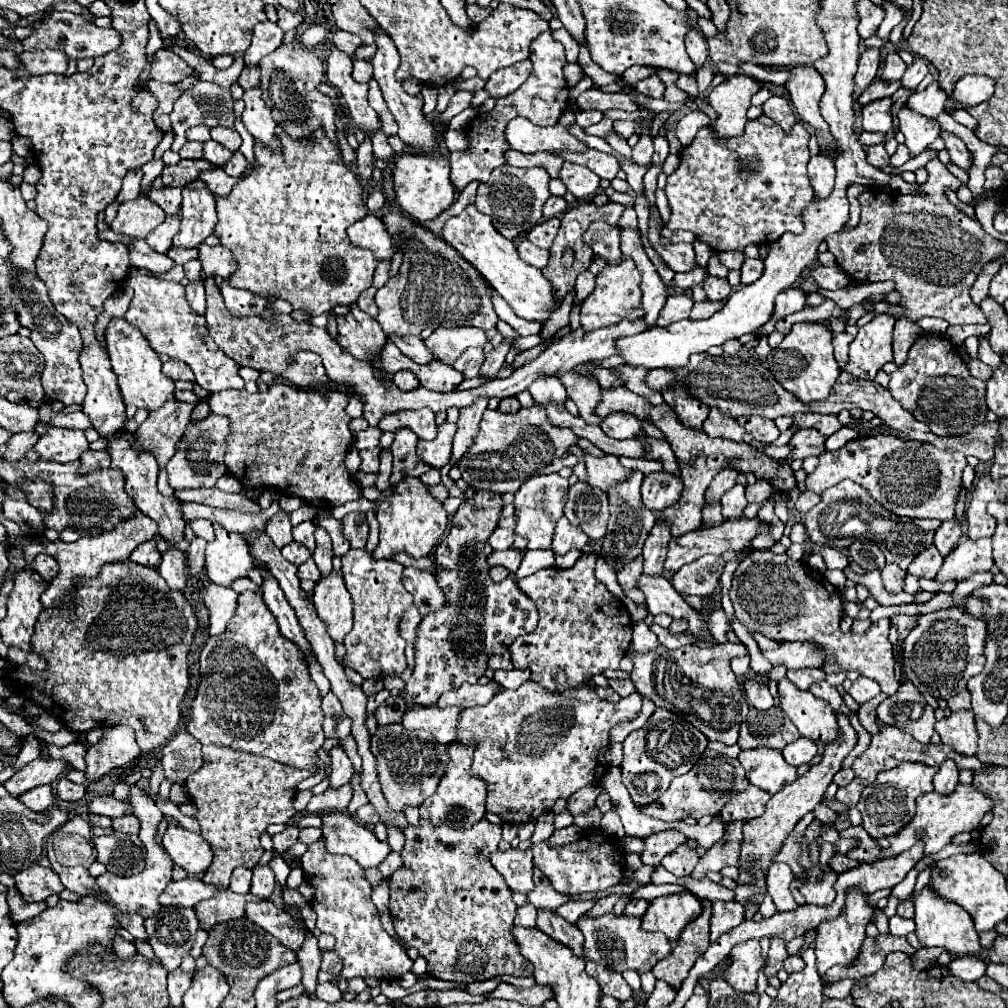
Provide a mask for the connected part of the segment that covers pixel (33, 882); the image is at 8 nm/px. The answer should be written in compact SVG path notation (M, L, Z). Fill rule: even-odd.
M39 864L17 872L15 882L27 902L43 902L47 896L61 894L65 888L51 868L43 868Z

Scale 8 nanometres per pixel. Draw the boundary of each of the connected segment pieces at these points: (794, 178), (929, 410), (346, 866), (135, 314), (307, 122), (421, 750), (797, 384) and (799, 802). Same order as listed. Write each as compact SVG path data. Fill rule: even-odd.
M749 120L745 132L737 138L717 138L713 128L701 128L695 140L681 150L679 170L667 178L665 194L671 208L671 218L665 226L669 230L693 232L715 252L743 250L749 244L771 244L785 232L801 234L805 228L801 210L813 198L813 188L807 176L807 142L809 132L801 122L793 126L791 134L785 134L777 124L765 126L759 120Z
M923 334L911 348L905 366L891 374L891 396L901 402L919 422L925 422L933 434L939 436L963 436L973 426L985 422L985 382L973 378L959 356L957 346L943 334Z
M317 840L309 844L309 850L301 856L301 866L305 880L315 888L311 906L317 912L317 928L337 938L335 952L343 960L341 976L345 980L355 976L393 980L411 970L413 960L407 956L405 948L383 930L377 908L371 902L371 884L367 882L363 868L353 858L333 856L325 850L325 842Z
M133 268L127 274L127 284L133 286L135 296L125 314L125 320L137 326L145 334L155 352L187 362L195 374L195 382L207 392L229 390L229 388L241 390L245 386L245 382L239 376L239 366L233 360L229 360L209 336L205 314L193 314L193 308L185 300L183 292L185 288L181 286L181 282L147 278Z
M291 42L291 44L281 44L273 54L265 56L261 60L261 92L263 92L263 100L267 102L267 106L273 112L275 122L291 136L291 138L307 138L311 136L315 130L323 128L327 132L327 136L335 140L335 110L331 104L331 98L317 92L317 84L323 82L325 74L323 74L323 62L319 60L319 56L301 46L299 42Z
M401 724L377 726L375 734L371 734L371 752L377 760L377 776L383 796L389 802L389 808L399 812L403 812L407 806L421 806L421 802L437 790L449 760L447 748L439 744L429 732L405 730Z
M809 322L809 324L795 324L793 330L783 338L783 342L771 350L767 356L767 366L773 374L773 378L791 394L795 394L803 404L825 400L829 396L831 386L841 374L841 368L837 366L833 358L833 346L831 346L831 330L821 322Z
M845 742L827 744L825 750L823 750L823 760L819 764L811 766L809 772L799 776L795 782L787 784L781 792L773 794L771 800L765 806L763 816L745 822L741 854L739 854L739 876L735 878L737 888L735 888L735 896L733 896L735 902L745 906L745 920L751 920L759 912L759 904L751 902L751 898L755 894L763 894L763 896L767 894L765 874L767 874L775 854L783 848L783 844L785 844L789 832L795 828L795 824L821 802L827 786L833 782L833 776L841 770L841 764L843 764L847 754L849 754L849 746Z

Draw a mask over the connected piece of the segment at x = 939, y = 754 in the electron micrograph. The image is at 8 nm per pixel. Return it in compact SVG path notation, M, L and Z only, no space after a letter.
M883 726L883 728L879 728L877 734L871 736L871 742L869 742L867 750L855 758L855 762L853 762L853 766L851 766L853 772L855 772L855 780L853 780L849 786L839 788L835 798L837 798L839 802L847 804L847 806L855 806L855 804L859 802L859 798L861 798L861 792L863 792L871 782L875 782L877 772L891 770L891 768L895 768L895 766L899 766L899 764L903 764L903 762L919 762L919 764L927 764L927 766L939 766L939 764L941 764L943 760L947 760L947 758L953 758L955 764L957 764L957 768L967 768L967 770L981 770L981 768L985 768L985 764L983 764L977 756L971 756L971 758L969 758L969 756L961 756L961 754L957 754L951 746L945 746L945 744L921 744L921 742L917 742L913 736L909 736L909 734L901 732L901 730L897 730L895 726Z

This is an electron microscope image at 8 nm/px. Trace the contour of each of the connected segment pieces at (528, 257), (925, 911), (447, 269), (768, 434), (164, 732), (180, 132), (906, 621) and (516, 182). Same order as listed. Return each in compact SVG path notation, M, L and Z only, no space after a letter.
M521 238L519 242L517 242L517 250L519 250L519 256L527 262L527 264L531 264L531 266L535 266L535 268L543 268L545 264L547 264L547 260L549 260L549 250L541 250L541 248L537 248L537 246L533 246L529 240L525 240L525 238Z
M929 884L923 890L913 892L913 906L915 906L913 920L917 924L915 934L919 936L923 946L943 946L953 956L981 954L979 936L977 936L977 930L973 926L973 920L969 918L969 914L965 914L965 910L961 910L957 904L937 898L937 894L933 894L933 888Z
M387 210L383 216L387 230L403 230L399 244L403 250L403 266L397 276L393 276L381 290L375 294L379 308L377 322L387 336L419 336L425 326L431 328L453 328L453 326L475 326L489 330L497 324L497 314L491 304L493 288L483 280L483 276L465 260L457 250L447 242L433 236L429 230L421 228L413 220L401 216L401 212Z
M757 416L745 418L745 430L747 430L747 434L751 434L753 440L759 440L759 442L765 442L765 444L775 442L779 438L779 434L781 434L773 420L757 418Z
M125 560L125 562L111 562L109 566L105 566L105 570L101 570L101 574L97 574L97 578L93 578L93 582L81 582L81 586L77 586L77 594L73 594L73 610L43 610L35 632L33 632L33 654L41 656L47 662L47 670L43 672L33 672L27 666L9 666L3 670L3 678L7 678L13 694L23 694L25 698L29 698L31 702L39 704L45 712L49 712L51 716L55 716L65 728L69 728L71 732L89 732L93 728L105 728L105 726L115 726L115 724L125 724L129 728L133 728L135 736L137 736L137 744L141 746L143 752L161 748L169 738L173 738L175 728L181 720L181 710L179 704L189 688L189 664L187 664L187 654L191 650L191 640L193 634L197 630L197 620L193 614L191 604L187 602L187 598L183 596L183 592L171 590L161 574L155 568L145 568L137 562Z
M197 82L181 92L171 116L177 134L173 150L179 150L185 144L185 132L191 126L233 126L235 116L231 92L213 82Z
M893 616L891 624L895 624L899 628L899 644L903 644L903 640L907 638L907 634L917 626L917 616Z
M501 166L491 172L491 178L487 184L481 184L477 190L477 202L475 208L483 214L487 214L499 234L503 234L509 240L515 240L523 234L527 234L541 218L541 208L549 194L549 174L543 168L515 168L515 166Z

